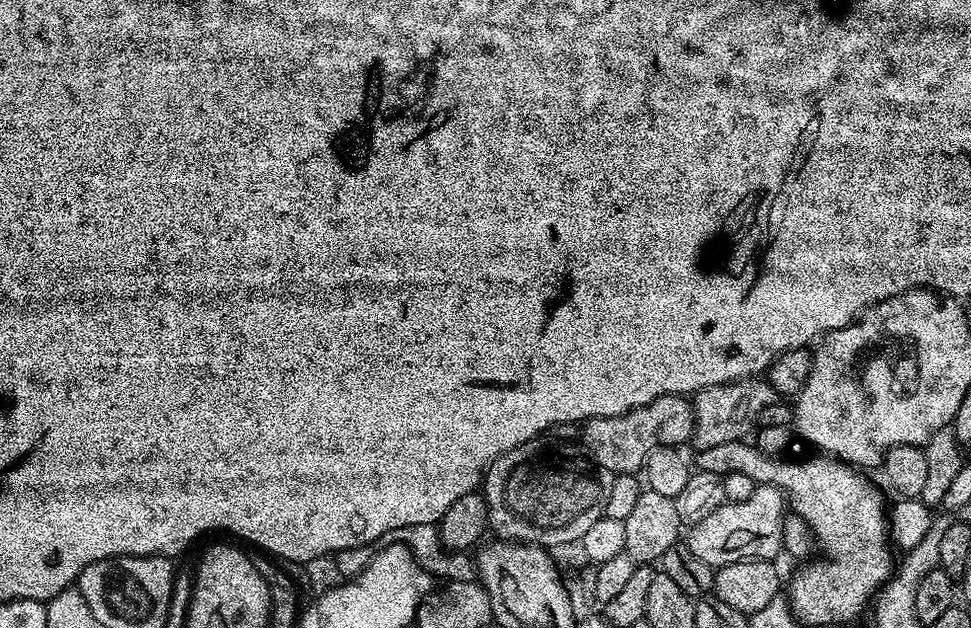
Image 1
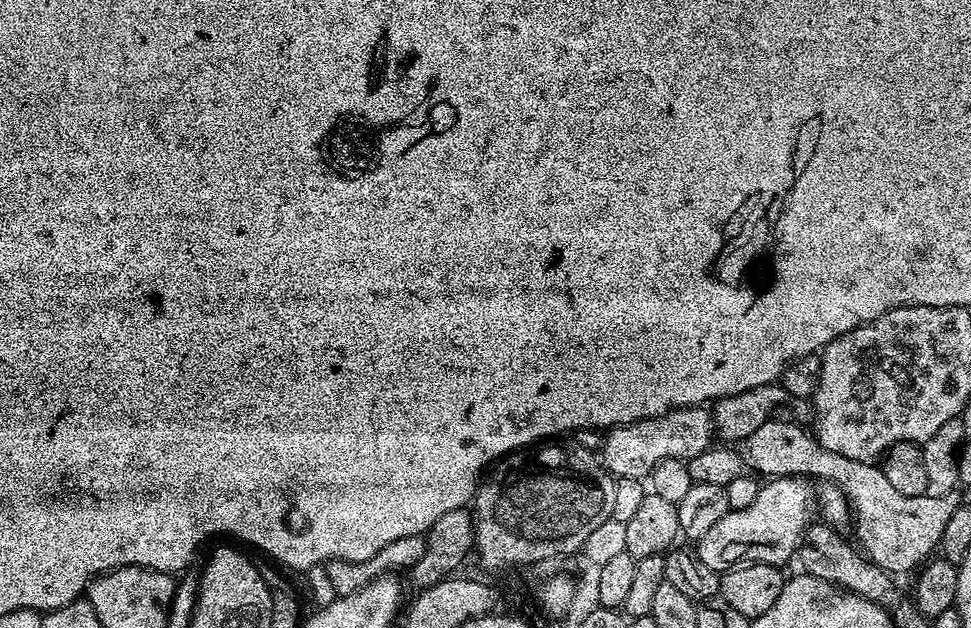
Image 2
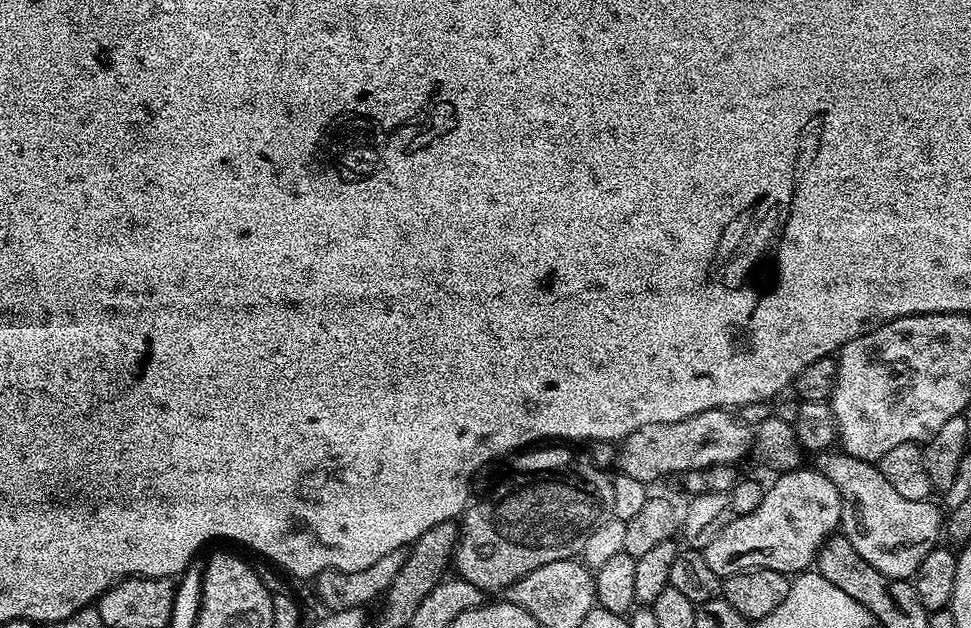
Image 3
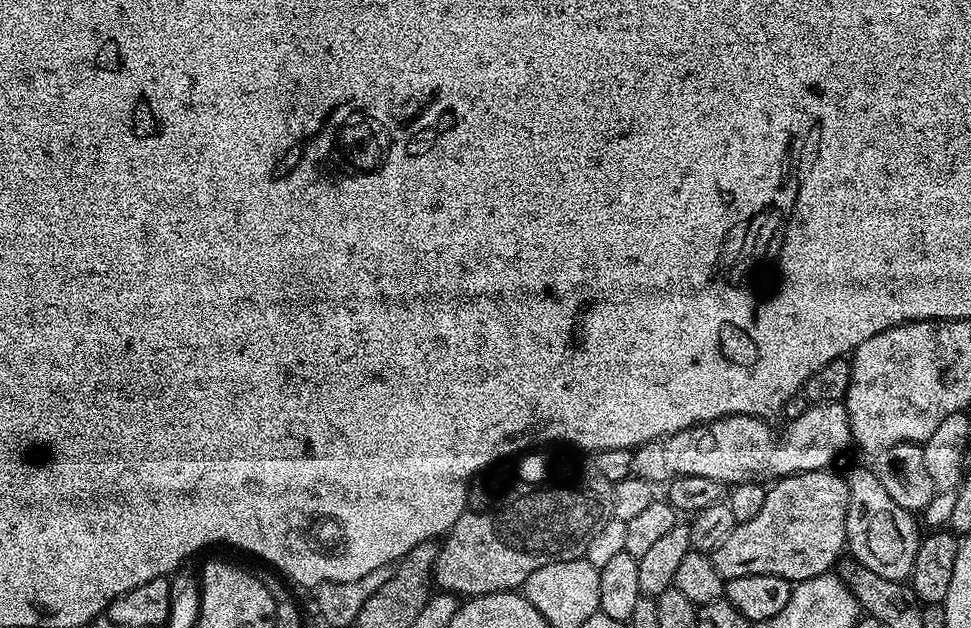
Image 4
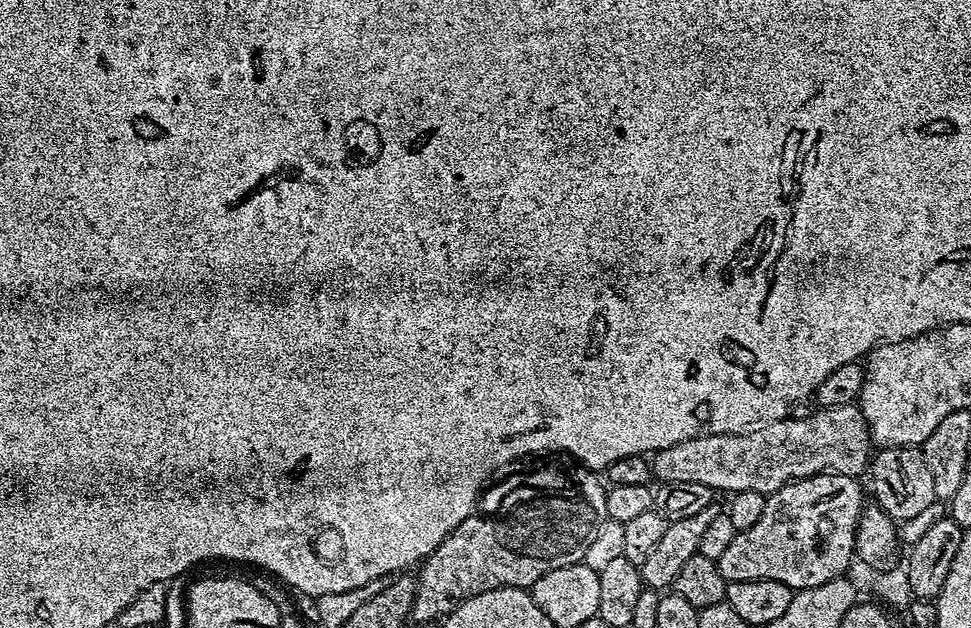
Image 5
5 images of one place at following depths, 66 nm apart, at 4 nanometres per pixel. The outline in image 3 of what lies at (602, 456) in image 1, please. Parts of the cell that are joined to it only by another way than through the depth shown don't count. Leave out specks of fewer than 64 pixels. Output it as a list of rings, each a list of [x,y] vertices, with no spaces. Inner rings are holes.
[[[723,408],[694,414],[682,422],[651,424],[625,436],[618,448],[618,468],[630,478],[651,485],[663,476],[683,474],[690,470],[712,468],[716,464],[736,464],[753,447],[754,432],[739,415]]]

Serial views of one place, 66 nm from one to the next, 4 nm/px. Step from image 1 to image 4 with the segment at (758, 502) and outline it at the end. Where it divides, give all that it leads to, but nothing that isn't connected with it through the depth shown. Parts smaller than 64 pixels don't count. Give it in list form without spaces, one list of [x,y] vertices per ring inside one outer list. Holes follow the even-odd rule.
[[[825,470],[823,472],[797,472],[795,476],[783,476],[781,480],[775,481],[768,488],[766,503],[762,505],[762,510],[755,518],[750,518],[750,522],[742,522],[733,528],[732,533],[720,543],[715,552],[711,553],[714,566],[718,574],[724,577],[725,581],[734,578],[742,578],[746,574],[774,574],[778,578],[786,578],[789,582],[799,582],[809,580],[815,576],[821,576],[823,572],[832,572],[837,567],[838,561],[845,555],[847,538],[846,518],[848,506],[848,481],[843,475],[835,476],[835,471]]]

